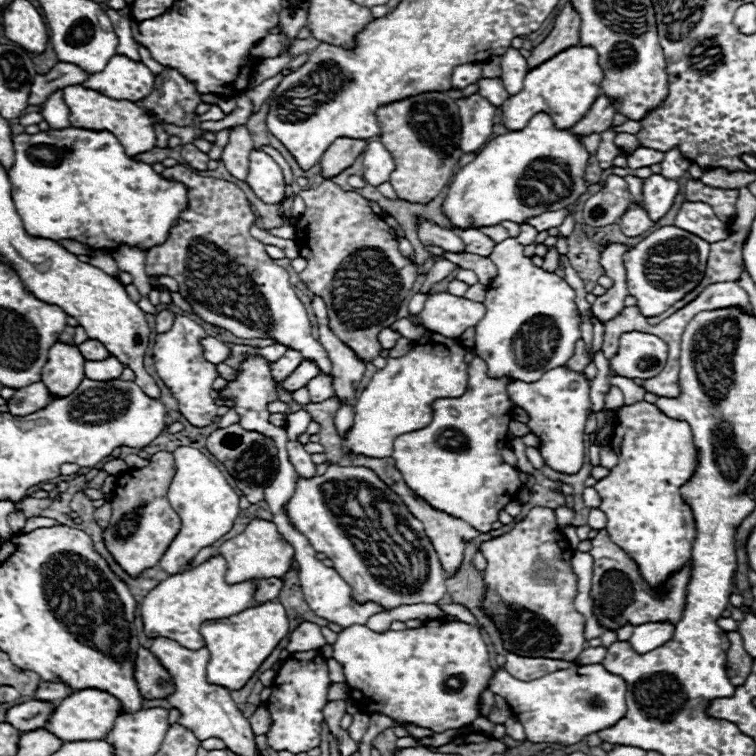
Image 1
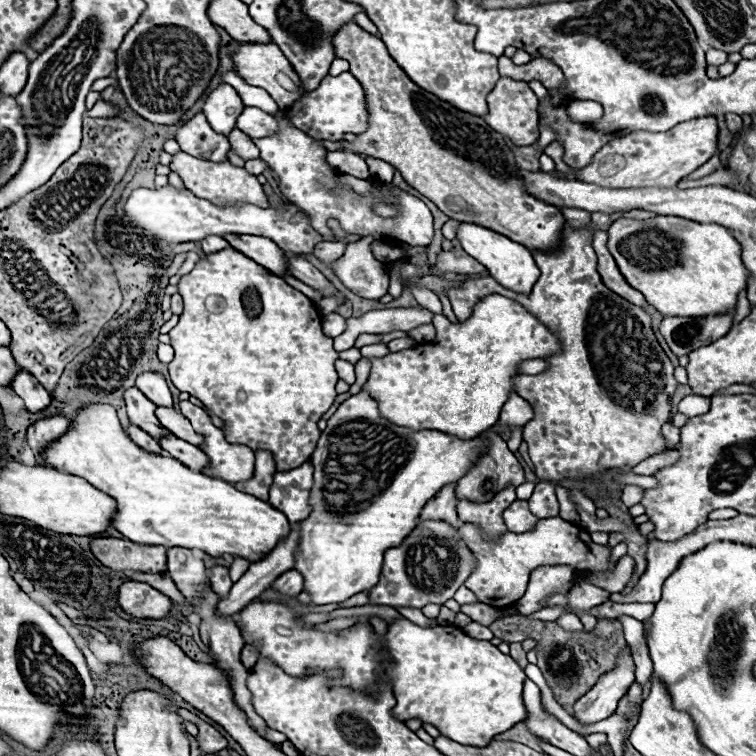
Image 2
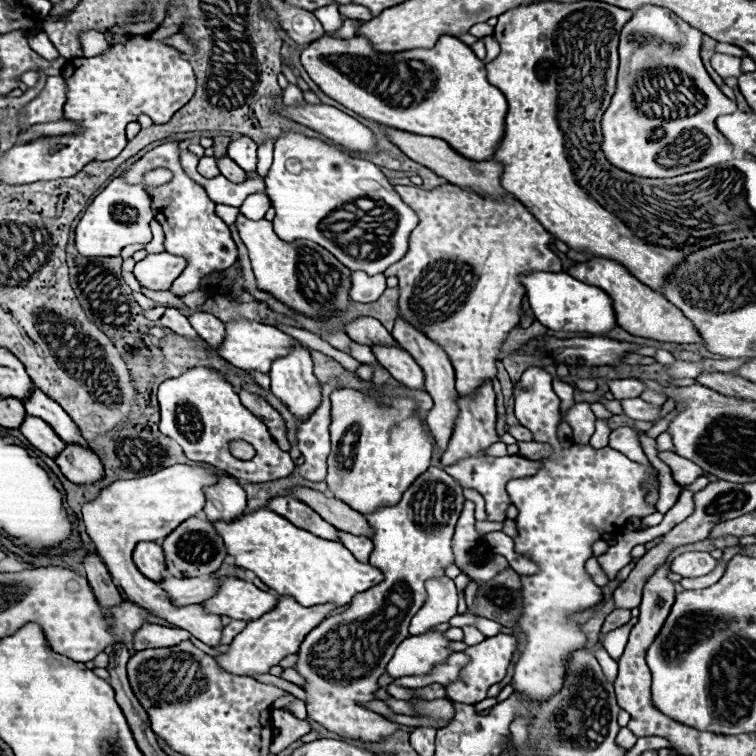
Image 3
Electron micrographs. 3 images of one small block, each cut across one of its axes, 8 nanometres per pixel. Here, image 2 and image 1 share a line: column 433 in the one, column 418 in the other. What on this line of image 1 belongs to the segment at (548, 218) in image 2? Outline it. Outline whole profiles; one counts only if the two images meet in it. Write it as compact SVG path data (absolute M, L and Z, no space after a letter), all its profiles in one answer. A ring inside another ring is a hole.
M422 92L418 96L378 106L376 120L382 132L380 142L388 146L396 162L390 182L398 198L422 204L430 202L450 182L462 156L462 150L458 148L460 116L456 102L446 92Z

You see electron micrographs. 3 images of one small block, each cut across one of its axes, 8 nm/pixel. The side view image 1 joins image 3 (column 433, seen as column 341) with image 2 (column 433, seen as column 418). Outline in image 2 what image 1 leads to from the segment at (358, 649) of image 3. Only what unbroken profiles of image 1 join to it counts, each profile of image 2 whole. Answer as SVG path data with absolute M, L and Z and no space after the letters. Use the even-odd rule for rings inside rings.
M418 522L412 534L398 548L390 548L384 554L380 582L370 590L372 604L386 604L392 608L424 608L428 602L444 604L470 576L474 568L474 558L470 550L462 544L458 530L444 524L444 538L440 538L434 536L434 532L430 530L432 524L436 522Z

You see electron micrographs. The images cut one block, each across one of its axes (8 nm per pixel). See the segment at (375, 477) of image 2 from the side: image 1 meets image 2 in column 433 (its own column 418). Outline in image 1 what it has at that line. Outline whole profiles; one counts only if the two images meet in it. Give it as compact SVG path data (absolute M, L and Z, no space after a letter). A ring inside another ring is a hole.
M478 356L468 364L468 388L460 398L440 398L434 402L434 418L432 422L416 432L402 434L394 442L392 458L396 462L396 468L400 470L404 482L408 488L414 490L414 494L422 500L426 500L432 508L446 512L450 516L456 516L464 522L468 522L474 530L488 534L492 530L492 524L498 520L498 514L516 498L522 480L518 478L518 472L514 466L506 464L500 456L500 450L508 432L510 424L510 412L514 404L510 402L506 394L506 382L510 378L488 378L486 376L486 362Z

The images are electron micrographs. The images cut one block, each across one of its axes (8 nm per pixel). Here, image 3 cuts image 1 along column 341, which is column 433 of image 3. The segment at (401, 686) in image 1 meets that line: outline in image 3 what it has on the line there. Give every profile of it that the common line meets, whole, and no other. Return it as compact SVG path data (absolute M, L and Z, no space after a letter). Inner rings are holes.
M426 632L420 636L406 638L388 662L386 674L394 680L402 676L422 676L432 670L434 664L444 662L452 652L448 650L450 640L442 632Z

